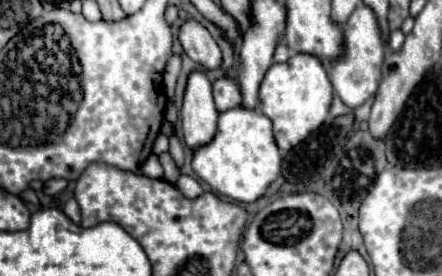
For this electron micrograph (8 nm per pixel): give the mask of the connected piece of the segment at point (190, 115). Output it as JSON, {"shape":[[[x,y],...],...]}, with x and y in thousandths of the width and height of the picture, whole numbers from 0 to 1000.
{"shape":[[[434,254],[425,268],[407,428],[416,507],[434,543],[480,507],[489,478],[493,399],[480,355],[480,304],[462,254]]]}

